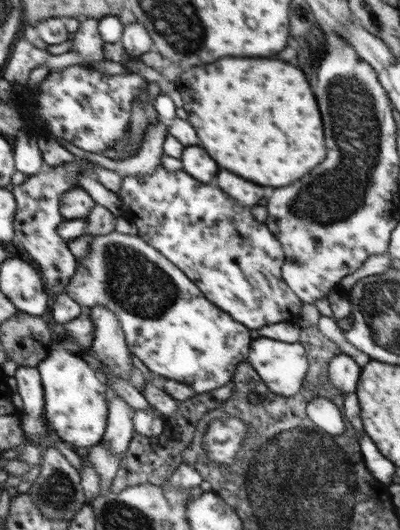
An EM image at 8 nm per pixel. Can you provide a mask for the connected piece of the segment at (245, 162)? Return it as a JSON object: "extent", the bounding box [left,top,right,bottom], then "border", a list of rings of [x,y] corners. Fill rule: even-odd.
{"extent":[176,57,326,187],"border":[[[226,57],[218,59],[216,63],[192,67],[190,71],[181,73],[176,85],[182,95],[183,108],[188,111],[188,122],[194,125],[200,137],[200,145],[220,167],[252,183],[284,187],[304,177],[326,159],[322,115],[318,111],[316,97],[302,69],[294,65],[276,59]]]}

